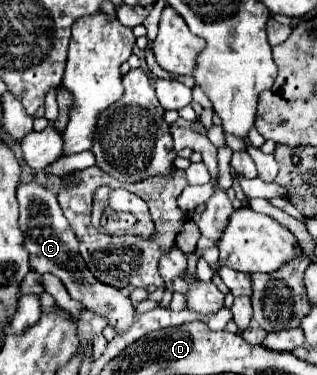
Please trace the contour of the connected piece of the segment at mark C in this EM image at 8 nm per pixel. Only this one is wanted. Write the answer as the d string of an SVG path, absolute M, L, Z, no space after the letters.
M38 183L20 185L16 191L18 203L20 203L20 227L24 231L24 245L30 251L30 267L36 273L52 273L56 275L64 287L68 289L70 297L78 303L82 303L86 309L94 311L96 315L104 317L110 327L114 327L116 333L124 333L134 325L136 309L132 299L122 293L118 287L106 285L98 281L82 261L82 255L78 251L78 241L74 233L70 231L70 225L66 217L62 215L62 209L58 205L56 193L40 187Z

